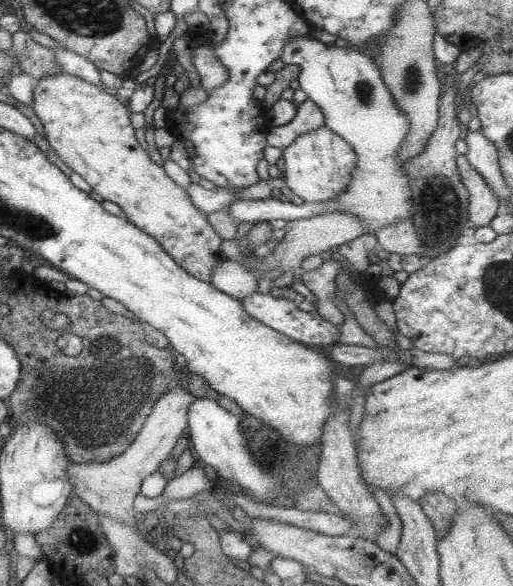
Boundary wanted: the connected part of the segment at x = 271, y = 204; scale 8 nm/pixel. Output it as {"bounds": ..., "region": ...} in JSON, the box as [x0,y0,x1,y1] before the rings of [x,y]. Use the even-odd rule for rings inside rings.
{"bounds":[226,35,412,234],"region":[[[313,35],[291,37],[283,45],[279,59],[285,65],[290,64],[299,67],[298,87],[304,91],[310,101],[313,101],[320,108],[324,126],[350,145],[356,156],[356,165],[350,173],[350,181],[344,191],[339,196],[333,197],[329,204],[303,202],[300,205],[295,205],[291,201],[283,202],[271,197],[264,200],[236,199],[226,207],[232,223],[241,227],[245,223],[268,222],[274,221],[274,219],[292,222],[300,218],[308,219],[321,213],[343,209],[343,211],[355,215],[363,223],[366,234],[374,234],[381,227],[393,225],[393,223],[403,221],[407,217],[412,220],[411,191],[404,169],[398,165],[399,159],[397,158],[399,147],[403,138],[406,137],[409,125],[404,112],[395,104],[394,98],[391,97],[391,93],[382,81],[378,66],[372,59],[360,54],[359,51],[356,52],[350,47],[338,48],[334,45],[326,45],[316,40]]]}

